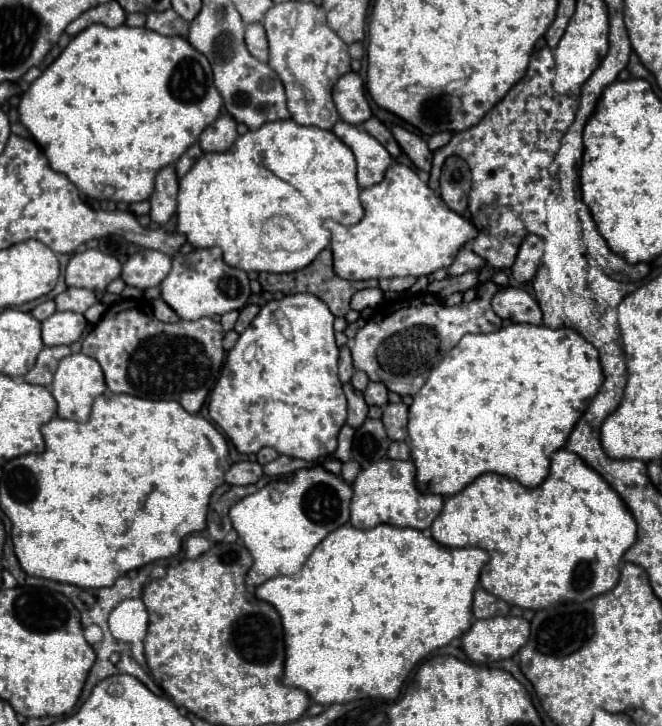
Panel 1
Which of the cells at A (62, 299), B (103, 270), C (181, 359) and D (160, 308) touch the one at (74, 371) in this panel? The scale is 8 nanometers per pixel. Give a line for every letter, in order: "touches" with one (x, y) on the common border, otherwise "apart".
A: apart
B: apart
C: touches (97, 363)
D: apart

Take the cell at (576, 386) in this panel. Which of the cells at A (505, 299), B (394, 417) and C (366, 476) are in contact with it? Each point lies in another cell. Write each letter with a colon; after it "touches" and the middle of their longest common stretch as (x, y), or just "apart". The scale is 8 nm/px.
A: touches (525, 323)
B: touches (407, 424)
C: touches (417, 487)

